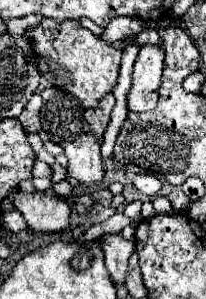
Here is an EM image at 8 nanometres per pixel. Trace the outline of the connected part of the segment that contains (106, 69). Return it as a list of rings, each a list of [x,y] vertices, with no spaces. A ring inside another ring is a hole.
[[[45,18],[39,26],[27,30],[27,34],[31,34],[35,52],[41,52],[39,70],[43,66],[43,78],[49,84],[77,96],[85,108],[93,108],[99,98],[103,98],[103,94],[109,94],[115,88],[121,66],[121,50],[115,50],[111,44],[97,38],[77,20],[53,22]]]

